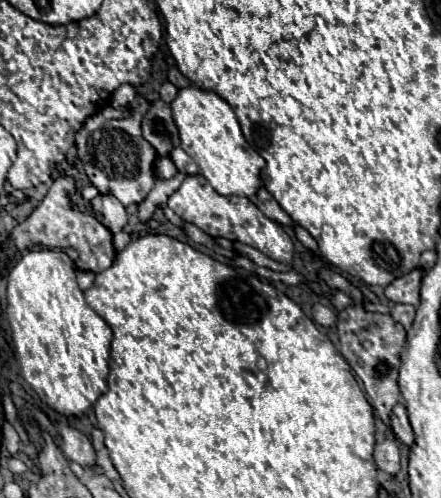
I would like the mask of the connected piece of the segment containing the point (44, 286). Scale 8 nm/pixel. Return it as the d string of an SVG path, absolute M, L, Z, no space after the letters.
M58 249L26 251L6 281L6 317L22 377L56 413L66 417L86 415L96 399L108 391L112 329L86 305L76 283L74 263Z

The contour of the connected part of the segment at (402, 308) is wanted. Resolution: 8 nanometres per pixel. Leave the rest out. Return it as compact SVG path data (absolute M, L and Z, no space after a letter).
M396 303L396 305L392 307L392 319L398 321L398 323L402 323L404 329L408 329L408 327L412 325L412 321L414 321L414 313L416 313L416 309L414 309L412 305Z

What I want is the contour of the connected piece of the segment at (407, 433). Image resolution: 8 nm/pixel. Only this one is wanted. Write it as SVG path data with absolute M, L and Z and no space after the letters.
M396 403L394 405L392 415L390 415L390 421L392 421L392 429L394 429L396 437L402 443L406 443L406 445L414 443L414 433L410 431L410 423L406 419L406 407L402 407L402 403Z

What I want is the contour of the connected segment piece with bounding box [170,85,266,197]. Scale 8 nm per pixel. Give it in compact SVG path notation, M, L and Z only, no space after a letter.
M188 85L178 91L170 109L180 133L182 149L198 163L208 183L220 195L254 197L262 185L260 171L266 167L266 161L246 143L232 107L214 91Z

